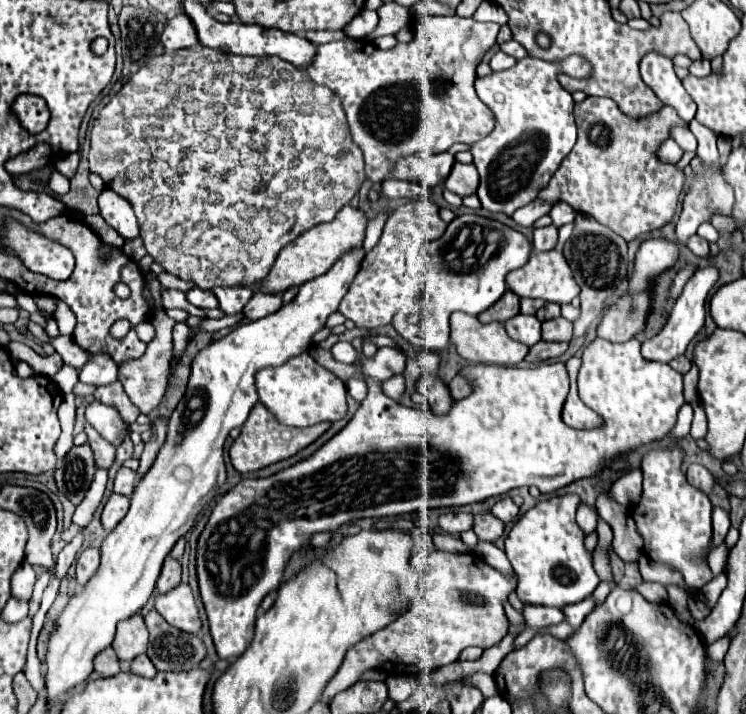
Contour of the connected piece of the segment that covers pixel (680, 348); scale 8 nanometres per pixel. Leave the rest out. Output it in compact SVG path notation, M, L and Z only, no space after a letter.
M706 265L704 269L698 269L694 273L694 277L686 283L684 291L682 291L682 297L676 301L674 305L674 311L670 313L670 319L666 323L666 327L652 339L644 341L642 343L642 357L648 359L648 361L660 361L660 363L668 363L672 361L674 357L682 355L688 347L688 343L694 339L694 335L704 327L704 317L706 317L706 309L704 309L704 303L706 303L706 297L708 297L708 291L714 287L714 283L718 281L718 267L716 265Z

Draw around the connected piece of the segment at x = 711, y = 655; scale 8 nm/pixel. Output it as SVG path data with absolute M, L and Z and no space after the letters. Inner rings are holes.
M718 639L716 643L708 645L706 647L706 653L708 653L708 661L712 665L708 665L710 669L714 667L714 663L724 663L724 657L726 657L726 649L728 649L728 639Z

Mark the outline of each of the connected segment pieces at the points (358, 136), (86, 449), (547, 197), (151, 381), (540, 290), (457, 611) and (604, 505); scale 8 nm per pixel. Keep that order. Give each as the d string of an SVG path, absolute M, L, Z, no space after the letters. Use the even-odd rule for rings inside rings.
M458 15L418 17L412 19L410 25L414 39L406 45L396 45L388 51L382 51L370 43L362 43L362 39L332 41L326 45L318 45L318 55L306 69L312 81L328 87L342 99L352 139L364 153L366 177L372 183L380 183L390 177L394 161L402 157L410 157L414 153L444 153L454 143L474 143L494 129L494 115L478 99L474 91L474 79L476 65L482 61L484 53L496 43L500 25L478 23L472 17L464 19Z
M88 443L80 447L74 445L56 469L58 491L64 493L74 505L78 505L92 483L94 471L96 467L94 467L94 455L90 445Z
M586 97L574 105L576 125L578 125L578 143L572 153L562 161L550 183L538 193L538 199L556 205L560 201L568 203L574 211L584 213L600 221L602 225L614 229L626 241L632 241L644 233L664 227L672 221L680 193L684 189L684 171L672 163L662 163L658 159L658 149L664 139L670 137L672 125L686 125L672 107L662 107L656 113L650 113L640 119L626 117L618 105L608 97Z
M164 311L154 313L152 321L150 321L156 329L154 339L148 343L148 349L142 357L134 359L134 361L124 361L118 369L118 381L124 385L124 391L128 393L130 401L140 409L140 413L148 415L150 411L154 411L158 407L158 403L162 401L164 393L166 393L166 385L168 385L168 375L170 375L170 359L172 359L172 327L174 327L174 319L170 319Z
M546 251L546 253L532 253L528 263L520 269L514 269L508 277L506 277L508 287L518 295L518 297L538 297L544 301L552 301L552 303L570 303L574 297L578 297L580 287L574 281L572 269L568 267L566 259L562 253L558 251Z
M422 551L412 557L412 567L420 573L420 593L424 595L416 597L408 611L390 625L350 647L342 667L380 667L392 661L422 669L428 663L432 667L438 659L450 659L454 663L466 647L476 645L488 649L506 635L508 619L502 603L514 589L516 579L506 579L476 553Z
M607 492L598 496L595 506L599 516L610 523L614 531L612 547L618 557L622 561L638 561L642 551L642 537L634 527L628 508L613 501Z

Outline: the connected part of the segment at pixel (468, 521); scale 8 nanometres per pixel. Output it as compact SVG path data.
M446 513L446 515L440 515L438 519L438 525L442 531L450 533L450 535L460 535L468 529L472 529L472 515L470 513Z

